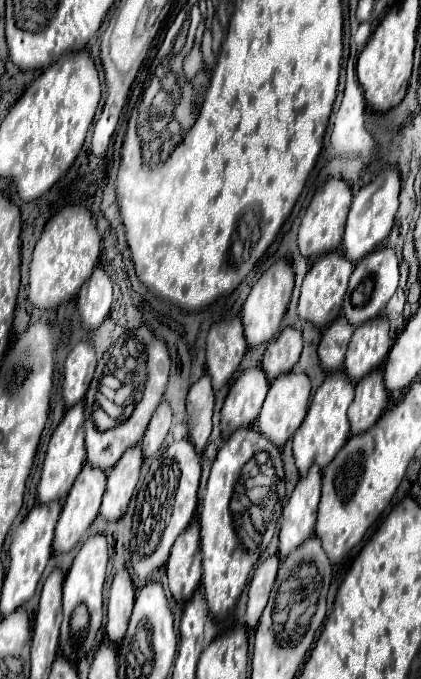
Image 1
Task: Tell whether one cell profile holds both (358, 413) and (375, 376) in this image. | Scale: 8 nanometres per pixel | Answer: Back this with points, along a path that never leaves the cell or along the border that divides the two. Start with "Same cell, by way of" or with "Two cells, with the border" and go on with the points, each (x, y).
Same cell, by way of (356, 411), (367, 391)

